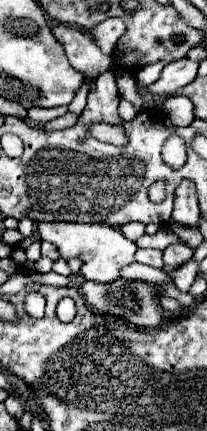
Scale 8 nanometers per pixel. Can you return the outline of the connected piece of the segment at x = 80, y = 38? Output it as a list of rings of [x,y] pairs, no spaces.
[[[64,24],[54,26],[52,32],[56,40],[64,46],[72,68],[82,72],[88,80],[94,80],[96,76],[114,70],[114,56],[104,54],[88,32]]]

